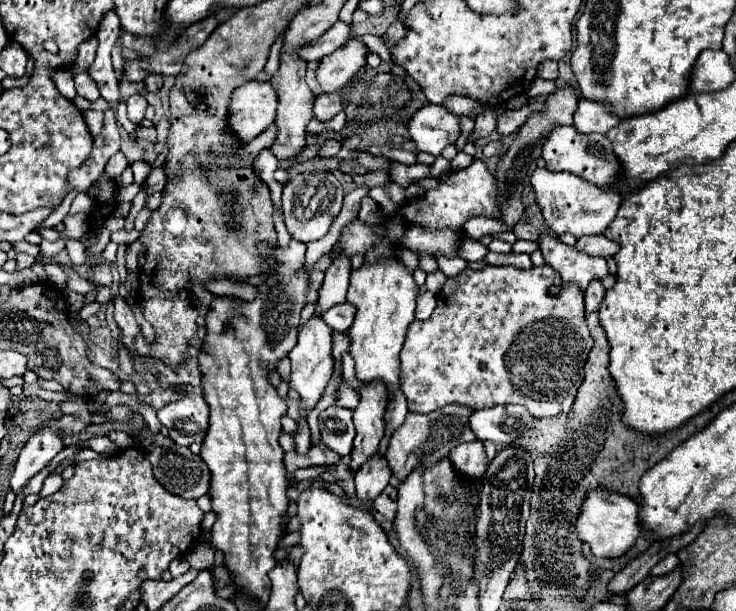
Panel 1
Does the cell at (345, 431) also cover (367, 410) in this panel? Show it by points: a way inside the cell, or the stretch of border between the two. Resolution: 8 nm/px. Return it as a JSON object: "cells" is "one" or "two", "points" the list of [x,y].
{"cells":"two","points":[[350,455],[353,449],[354,439],[356,436],[356,428],[352,419],[353,410]]}

